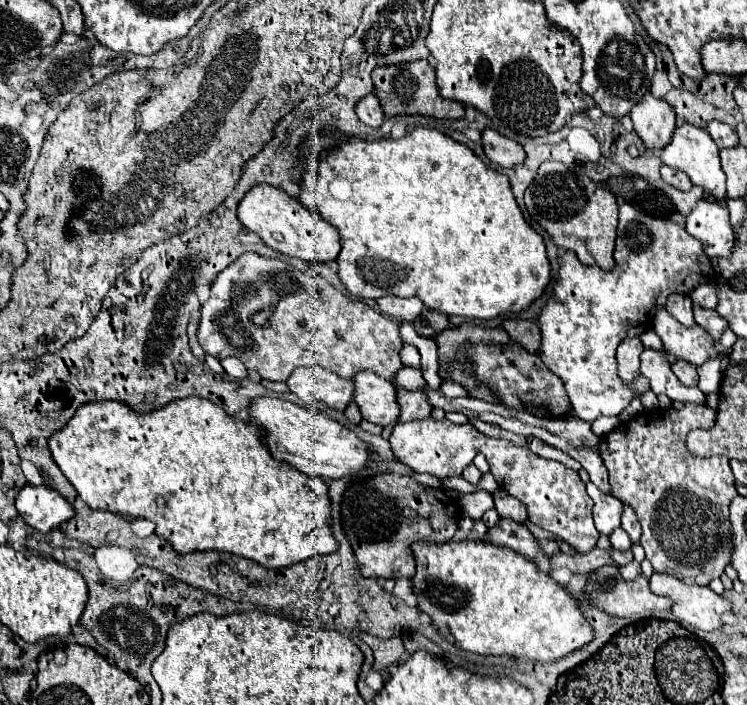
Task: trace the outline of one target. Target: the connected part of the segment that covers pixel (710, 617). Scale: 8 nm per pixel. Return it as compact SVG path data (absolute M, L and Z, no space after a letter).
M653 573L649 579L651 591L673 599L673 615L691 623L701 631L719 629L721 615L731 611L731 601L711 591L707 585L687 585L673 575Z

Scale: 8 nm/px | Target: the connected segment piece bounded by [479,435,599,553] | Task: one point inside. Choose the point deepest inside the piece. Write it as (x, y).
(556, 497)

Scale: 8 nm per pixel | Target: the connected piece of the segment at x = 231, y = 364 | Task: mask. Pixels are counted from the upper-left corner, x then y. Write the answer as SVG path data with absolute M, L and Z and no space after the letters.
M227 357L227 359L221 361L221 365L225 367L225 373L235 377L235 379L245 379L247 377L247 369L237 357Z

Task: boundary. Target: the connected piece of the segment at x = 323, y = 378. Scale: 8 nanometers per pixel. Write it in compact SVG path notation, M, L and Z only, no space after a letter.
M319 365L297 367L287 379L289 391L309 405L325 405L329 409L345 411L353 401L353 381L343 379Z

